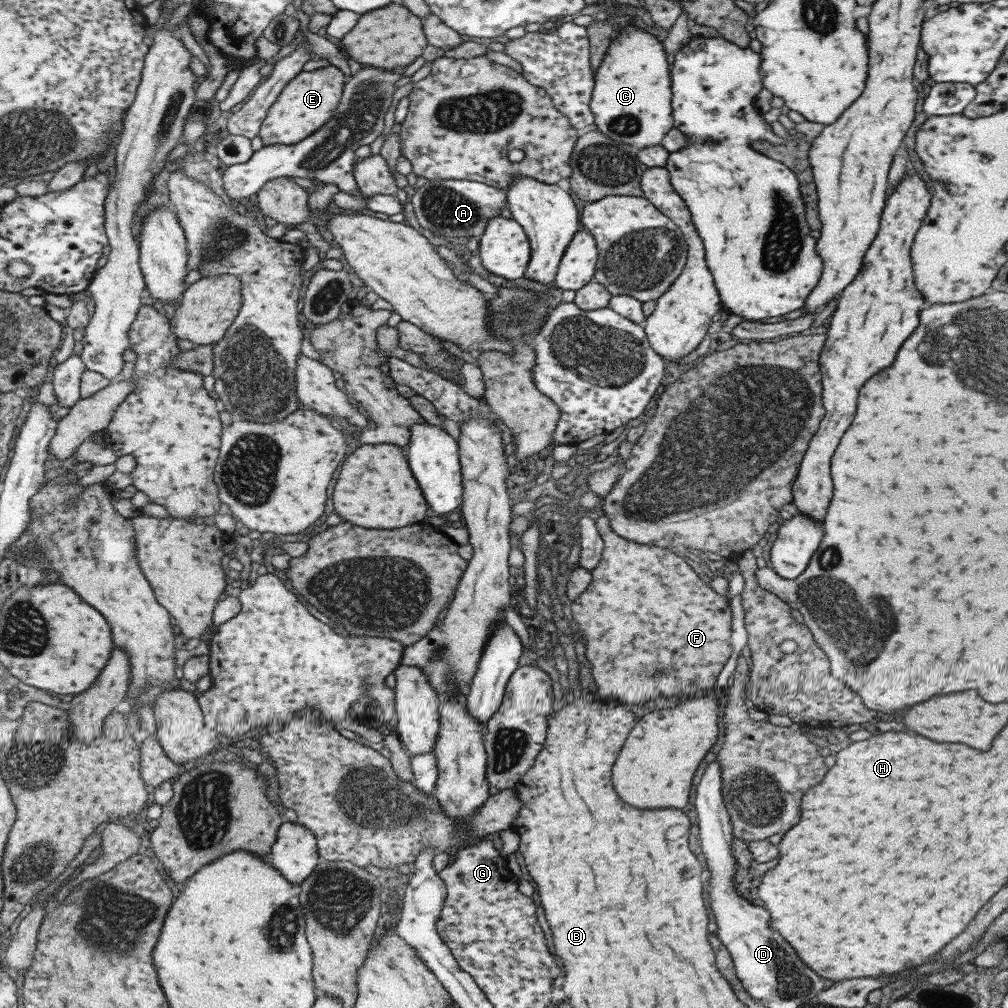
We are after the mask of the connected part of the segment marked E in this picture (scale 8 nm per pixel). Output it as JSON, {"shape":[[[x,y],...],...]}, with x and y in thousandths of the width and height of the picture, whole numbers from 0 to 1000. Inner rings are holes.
{"shape":[[[325,64],[309,70],[299,70],[281,85],[276,96],[265,108],[257,136],[262,144],[288,144],[297,142],[309,132],[314,131],[333,108],[339,92],[340,72]]]}

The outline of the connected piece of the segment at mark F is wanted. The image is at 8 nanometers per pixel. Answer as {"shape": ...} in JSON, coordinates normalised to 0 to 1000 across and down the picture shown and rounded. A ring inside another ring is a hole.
{"shape":[[[600,512],[592,514],[590,520],[592,528],[597,534],[598,541],[595,555],[585,565],[586,576],[580,585],[566,596],[565,606],[568,618],[570,618],[570,626],[574,628],[574,635],[579,635],[580,638],[578,655],[582,655],[585,659],[585,669],[591,681],[591,689],[594,692],[608,692],[608,694],[626,701],[629,698],[638,698],[644,694],[660,694],[665,690],[671,690],[672,692],[688,690],[696,685],[705,685],[709,682],[711,669],[713,669],[723,648],[726,647],[725,633],[723,632],[723,629],[725,629],[725,620],[723,619],[725,608],[723,607],[723,602],[721,602],[721,594],[707,587],[701,577],[695,576],[688,558],[680,551],[673,552],[662,544],[644,540],[632,540],[631,538],[620,536],[605,525],[604,517]]]}

